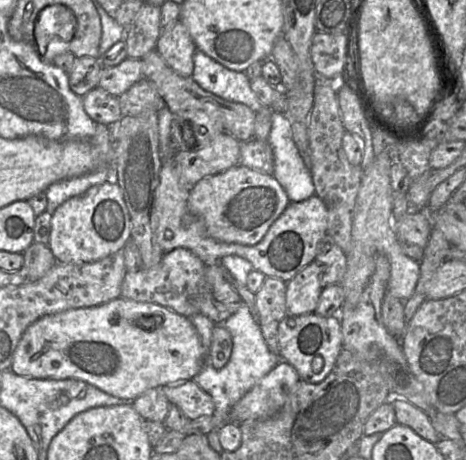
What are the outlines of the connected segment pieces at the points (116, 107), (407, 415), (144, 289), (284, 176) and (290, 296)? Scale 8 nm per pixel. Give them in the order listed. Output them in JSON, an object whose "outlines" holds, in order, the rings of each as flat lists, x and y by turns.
{"outlines":[[[100,87,90,90,82,98,85,112,98,124,110,127,123,116,118,97]],[[393,399,396,423,414,430,419,436,431,443,438,443,441,436,433,427,429,416,407,399]],[[176,248,163,254,159,264,152,268,127,271,121,287,121,297,137,302,155,303,190,318,200,313,199,289,205,266,190,250]],[[272,113,267,139,274,155,273,177,283,187,290,202,301,202,315,194,311,172,293,140,287,116]],[[313,261,286,283,287,315,315,312,322,290,321,269]]]}

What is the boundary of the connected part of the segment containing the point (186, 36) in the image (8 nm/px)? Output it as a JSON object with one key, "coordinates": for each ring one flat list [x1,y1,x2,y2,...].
{"coordinates":[[180,19,162,30,156,44,158,54,183,77,192,77,196,49,188,29]]}

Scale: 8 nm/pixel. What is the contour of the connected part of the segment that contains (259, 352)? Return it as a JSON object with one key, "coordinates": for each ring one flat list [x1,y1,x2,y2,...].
{"coordinates":[[242,303,223,326,231,334,233,342,229,361,221,369,215,369,206,362,192,379,213,398,215,404,213,415,218,419,218,425,228,422,233,406,281,361,280,356,269,350,256,317,245,303]]}

